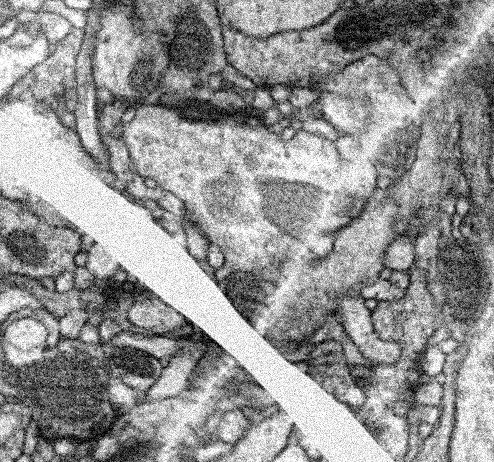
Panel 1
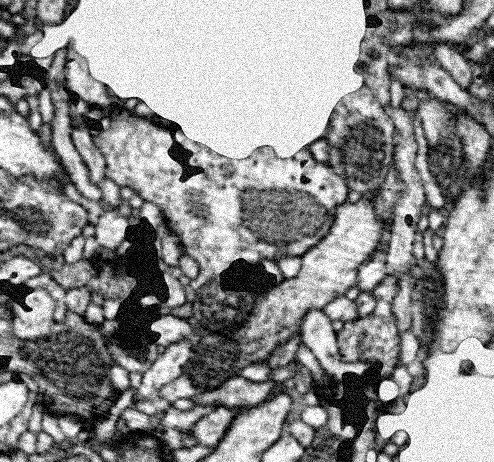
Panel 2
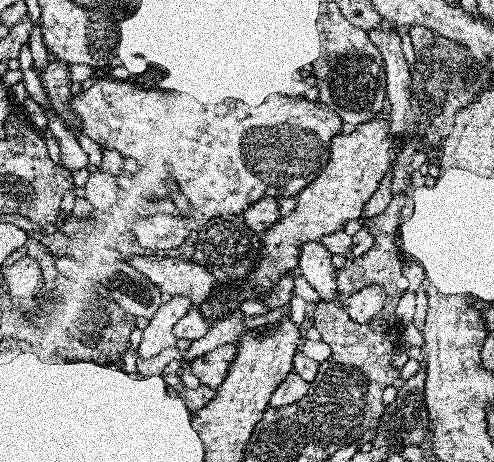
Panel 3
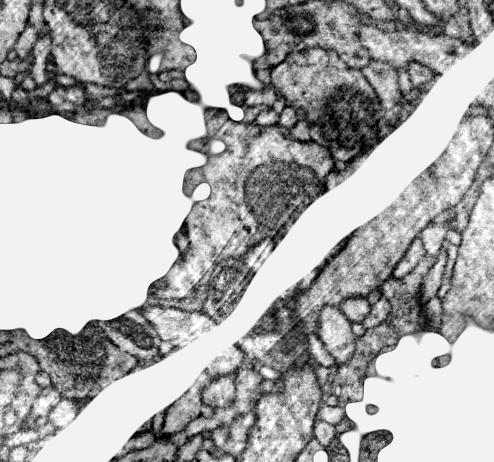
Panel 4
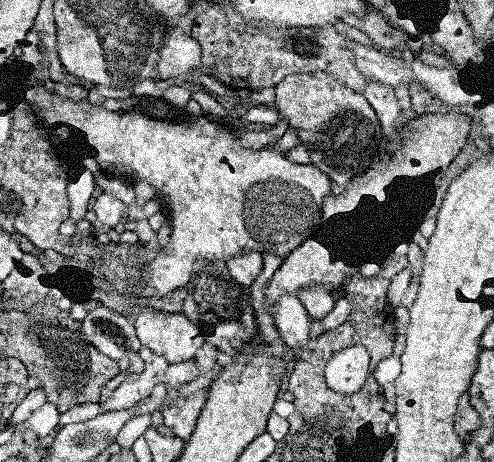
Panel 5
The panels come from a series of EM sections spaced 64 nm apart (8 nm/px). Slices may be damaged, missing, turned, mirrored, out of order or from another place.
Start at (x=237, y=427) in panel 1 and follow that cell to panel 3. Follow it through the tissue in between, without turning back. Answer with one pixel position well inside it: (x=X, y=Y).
(x=213, y=369)

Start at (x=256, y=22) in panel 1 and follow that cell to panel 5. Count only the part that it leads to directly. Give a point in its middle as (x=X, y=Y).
(x=314, y=2)

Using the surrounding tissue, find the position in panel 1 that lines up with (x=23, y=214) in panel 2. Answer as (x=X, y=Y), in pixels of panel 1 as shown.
(x=16, y=241)

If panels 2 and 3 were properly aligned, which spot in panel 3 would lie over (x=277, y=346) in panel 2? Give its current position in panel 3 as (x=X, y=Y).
(x=281, y=285)

